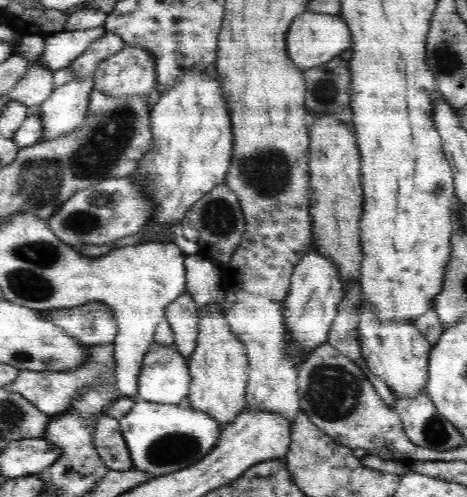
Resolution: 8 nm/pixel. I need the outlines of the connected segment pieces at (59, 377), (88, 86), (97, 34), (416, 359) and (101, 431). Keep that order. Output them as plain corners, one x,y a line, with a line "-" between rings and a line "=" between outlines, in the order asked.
113,344
92,345
86,348
88,358
84,364
72,368
72,370
64,370
64,372
36,372
32,370
18,370
18,378
7,384
4,389
17,392
33,403
40,411
51,416
60,416
70,410
74,396
84,390
86,386
92,386
94,382
107,380
109,384
116,384
116,361
114,361
115,347
=
94,77
74,79
57,89
38,106
37,116
44,125
44,141
75,131
85,120
90,92
94,90
=
104,26
83,31
62,30
46,35
46,44
42,53
43,64
51,70
68,67
68,64
78,58
91,42
100,38
106,32
=
363,300
358,310
358,341
362,347
362,357
368,363
369,369
397,396
418,396
426,388
428,358
432,345
420,334
414,323
378,321
=
103,415
95,424
93,445
101,460
110,470
125,471
132,469
124,435
120,430
120,423
115,418

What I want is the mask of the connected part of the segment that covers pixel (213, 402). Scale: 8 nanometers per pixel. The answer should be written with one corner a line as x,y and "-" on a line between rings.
212,303
197,307
199,320
196,348
187,359
191,383
185,404
204,411
220,426
230,424
246,406
248,357
246,347
234,335
223,313
223,305

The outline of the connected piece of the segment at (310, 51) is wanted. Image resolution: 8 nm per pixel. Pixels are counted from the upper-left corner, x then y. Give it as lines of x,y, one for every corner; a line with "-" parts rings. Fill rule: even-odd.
304,11
292,21
288,34
286,34
288,57
301,71
330,62
338,58
341,52
351,48
350,29
340,14

